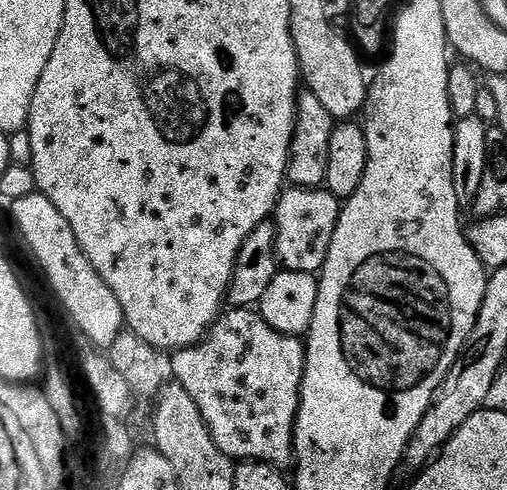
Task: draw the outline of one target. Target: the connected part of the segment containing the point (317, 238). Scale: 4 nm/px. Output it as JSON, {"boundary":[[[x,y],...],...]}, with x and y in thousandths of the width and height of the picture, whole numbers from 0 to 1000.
{"boundary":[[[566,384],[542,422],[550,543],[572,555],[625,559],[645,533],[673,431],[673,408],[637,384]]]}

